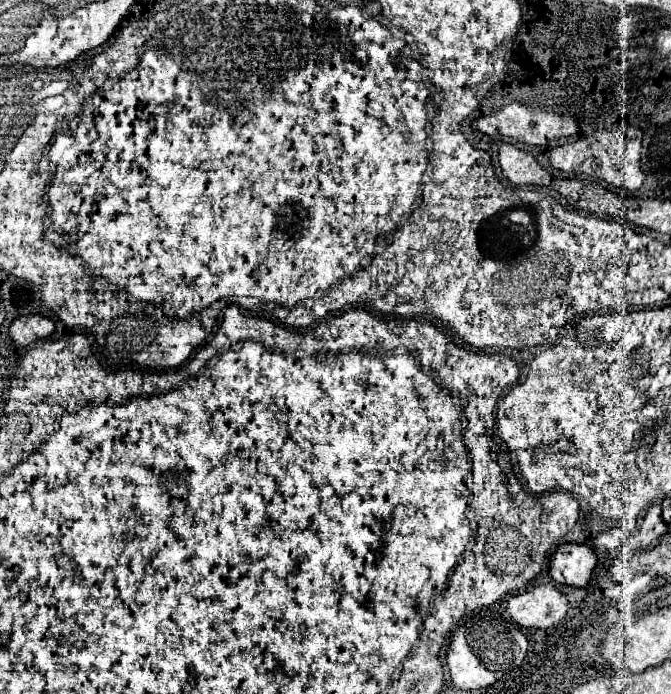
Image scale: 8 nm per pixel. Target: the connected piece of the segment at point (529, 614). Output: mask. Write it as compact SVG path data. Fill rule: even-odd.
M538 585L508 601L510 617L526 629L556 627L568 611L568 599L554 585Z

